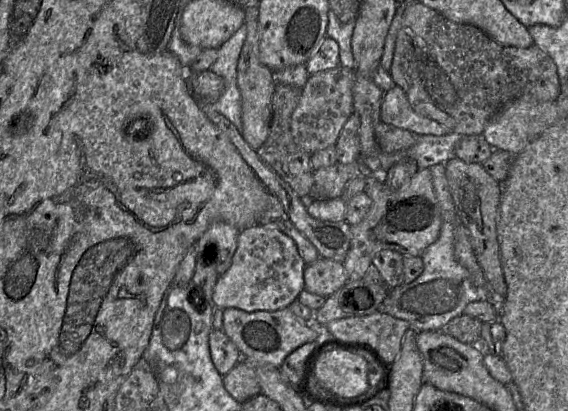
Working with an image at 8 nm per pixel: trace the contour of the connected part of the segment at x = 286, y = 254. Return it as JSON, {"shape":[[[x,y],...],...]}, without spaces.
{"shape":[[[252,225],[240,230],[237,249],[229,269],[219,276],[213,292],[215,308],[237,308],[246,312],[277,311],[290,306],[304,290],[304,269],[307,266],[292,238],[271,226]]]}

